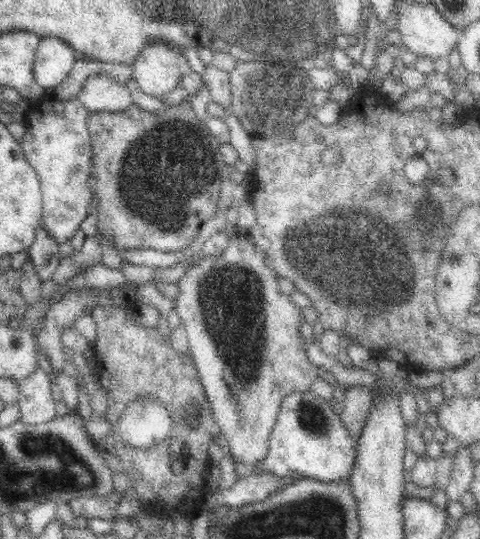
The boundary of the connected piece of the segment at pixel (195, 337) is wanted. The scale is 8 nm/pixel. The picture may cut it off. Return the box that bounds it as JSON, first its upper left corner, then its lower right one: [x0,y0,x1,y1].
[174,233,329,473]

